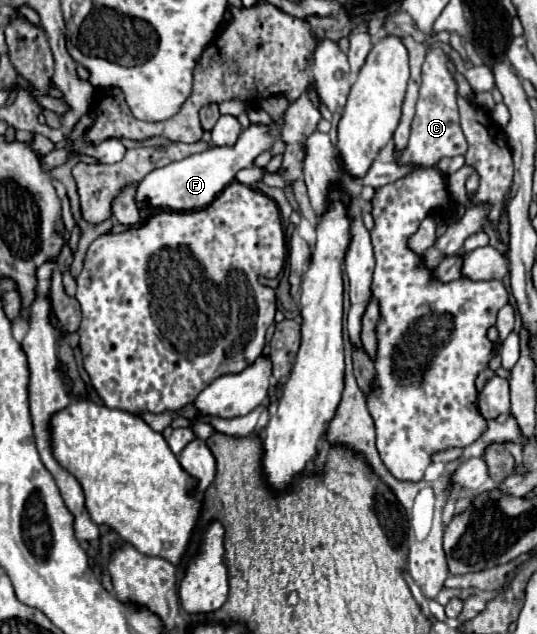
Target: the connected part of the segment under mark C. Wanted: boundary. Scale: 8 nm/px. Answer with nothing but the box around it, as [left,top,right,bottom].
[365,48,509,482]

